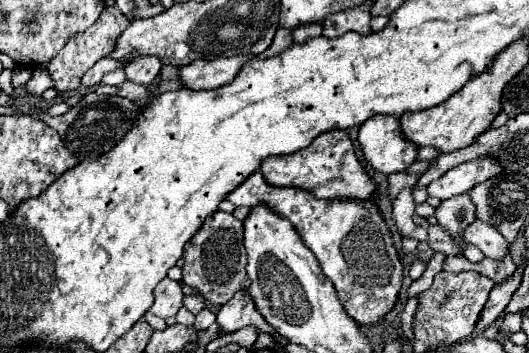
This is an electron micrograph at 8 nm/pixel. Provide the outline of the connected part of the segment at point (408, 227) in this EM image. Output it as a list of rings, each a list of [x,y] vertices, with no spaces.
[[[404,188],[398,198],[394,200],[394,222],[402,234],[402,238],[414,238],[418,242],[428,238],[428,230],[420,224],[414,222],[414,200],[412,200],[412,192],[408,188]]]

